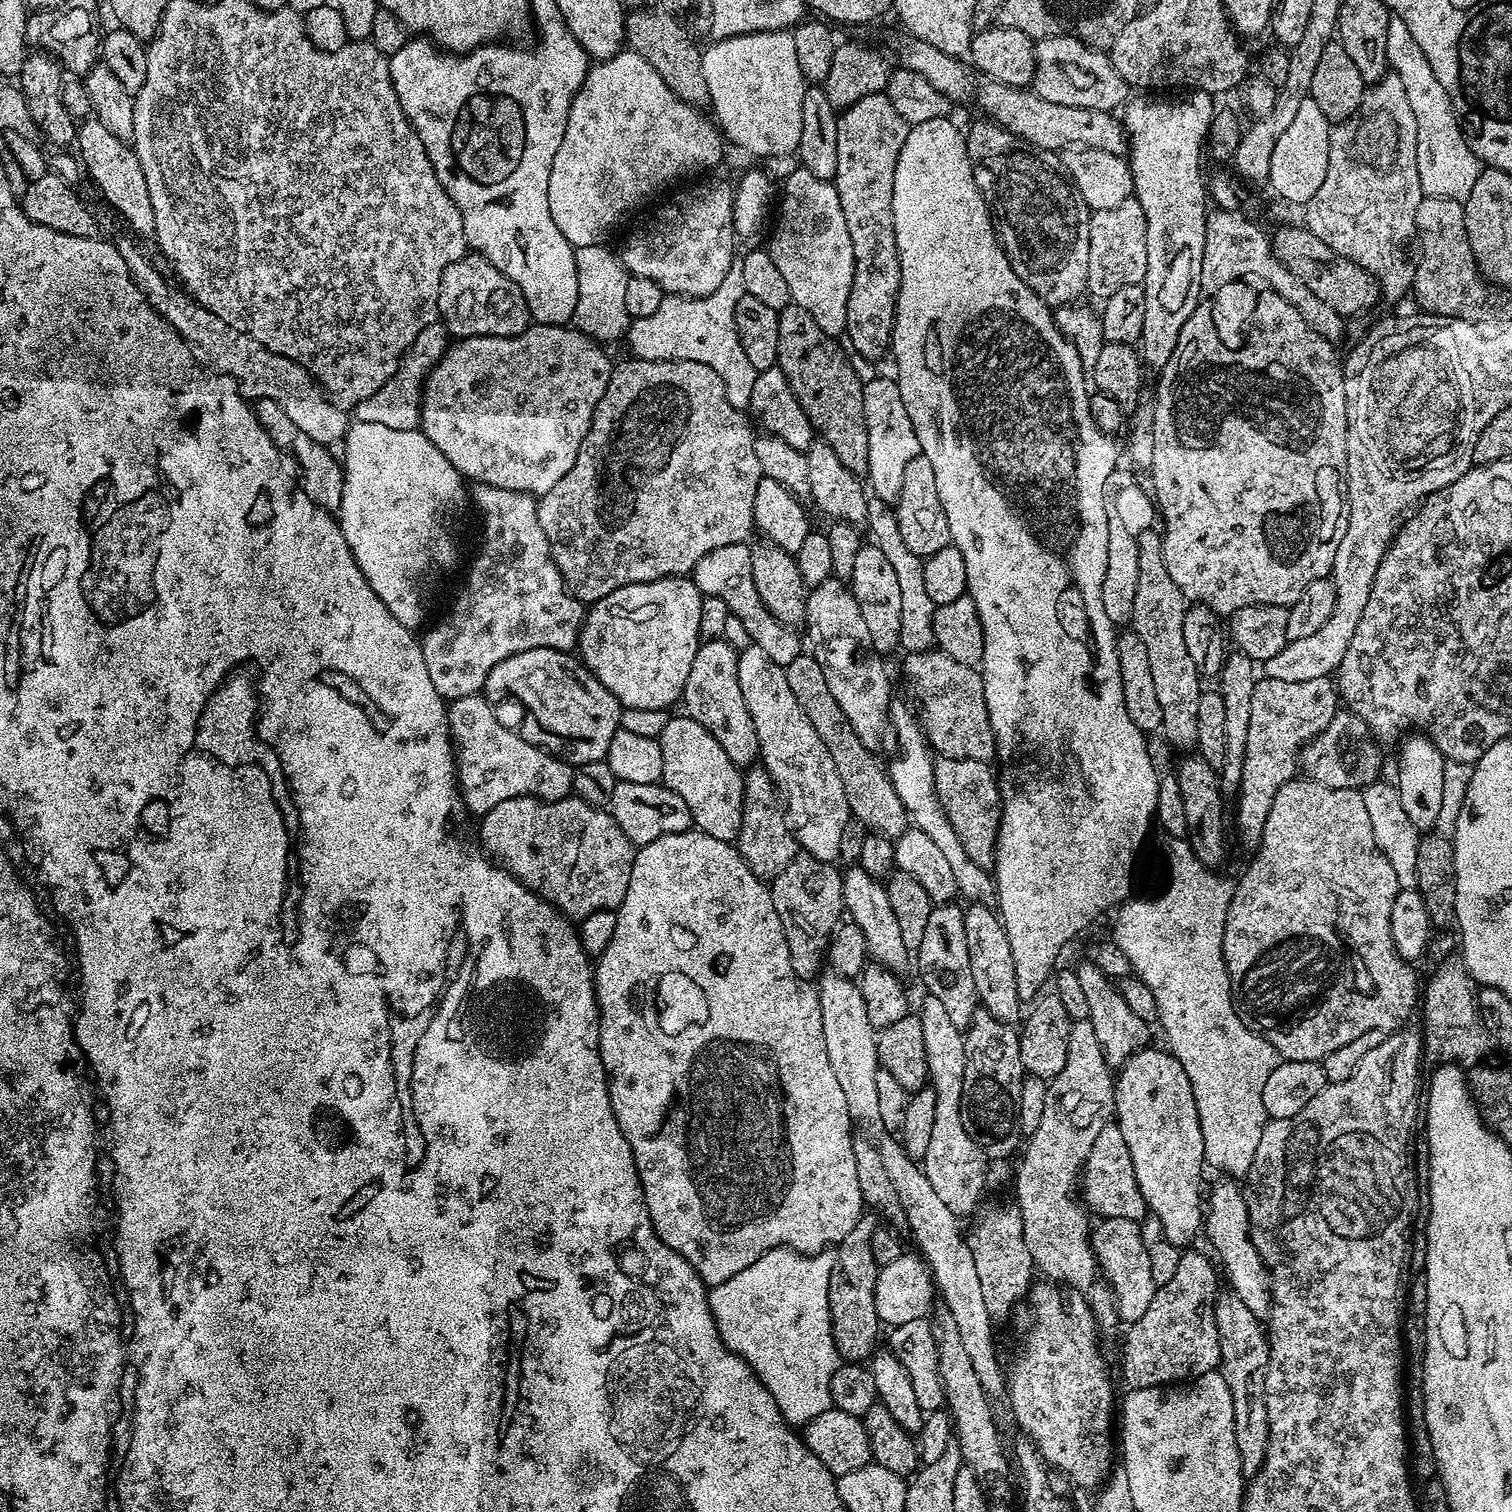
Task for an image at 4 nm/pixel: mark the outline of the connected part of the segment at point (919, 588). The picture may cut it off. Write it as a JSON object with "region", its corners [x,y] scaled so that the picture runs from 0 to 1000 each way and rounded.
{"region":[[[578,327],[574,329],[574,337],[573,337],[573,350],[574,349],[573,356],[589,371],[592,382],[594,382],[594,390],[597,398],[595,428],[599,432],[613,431],[619,425],[618,422],[618,406],[619,401],[615,398],[615,392],[612,390],[612,384],[610,380],[611,370],[603,364],[600,363],[599,358],[597,356],[597,352],[594,351],[594,343],[591,335],[585,331]]]}

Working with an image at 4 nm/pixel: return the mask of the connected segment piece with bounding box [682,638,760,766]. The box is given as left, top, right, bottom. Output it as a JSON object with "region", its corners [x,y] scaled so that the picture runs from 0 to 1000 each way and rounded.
{"region":[[[479,423],[466,423],[459,435],[459,440],[456,440],[451,466],[452,466],[452,470],[455,474],[471,485],[475,493],[480,496],[483,504],[487,507],[497,507],[501,505],[503,494],[496,470],[493,470],[493,462],[491,462],[491,454],[488,454],[489,437],[487,430],[483,428]]]}

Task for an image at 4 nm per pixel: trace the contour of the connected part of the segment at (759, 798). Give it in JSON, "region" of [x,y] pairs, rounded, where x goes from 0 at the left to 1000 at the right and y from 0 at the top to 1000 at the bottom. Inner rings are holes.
{"region":[[[503,507],[498,507],[495,511],[497,511],[492,513],[492,535],[485,560],[502,582],[509,583],[513,579],[517,578],[520,573],[522,573],[522,570],[528,565],[528,562],[524,550],[519,544],[518,536],[514,534],[515,524],[507,511]]]}

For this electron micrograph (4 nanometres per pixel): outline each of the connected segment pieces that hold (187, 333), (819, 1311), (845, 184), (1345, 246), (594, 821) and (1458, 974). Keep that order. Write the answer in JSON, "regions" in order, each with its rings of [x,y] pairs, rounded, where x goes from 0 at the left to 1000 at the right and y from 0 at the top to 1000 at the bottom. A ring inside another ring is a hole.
{"regions":[[[[77,158],[76,163],[81,168],[87,185],[91,189],[91,192],[94,192],[98,202],[109,213],[115,216],[116,220],[124,225],[144,247],[153,249],[157,252],[161,261],[165,265],[181,266],[187,271],[189,271],[189,274],[194,278],[194,282],[197,282],[197,284],[200,284],[204,289],[208,290],[208,292],[216,295],[228,290],[231,280],[231,273],[220,267],[214,257],[206,251],[199,241],[176,231],[173,226],[165,224],[161,220],[155,218],[155,216],[139,208],[139,205],[130,201],[124,192],[120,192],[116,187],[110,188],[108,181],[106,181],[106,178],[101,175],[97,169],[95,169],[86,159]]],[[[510,825],[493,840],[488,840],[480,848],[470,850],[468,866],[477,888],[486,897],[490,897],[508,920],[516,937],[522,943],[535,942],[550,931],[548,914],[557,900],[550,888],[550,875],[548,866],[548,851],[550,831],[547,827],[532,829],[523,825]]],[[[585,61],[575,62],[565,70],[558,72],[554,81],[554,114],[552,118],[554,126],[554,134],[557,134],[557,144],[560,144],[560,152],[562,152],[562,163],[565,163],[565,187],[562,192],[562,200],[560,200],[560,216],[558,222],[561,222],[560,229],[571,238],[582,238],[590,227],[590,214],[593,210],[593,195],[595,191],[595,174],[591,157],[590,129],[591,128],[591,112],[594,110],[594,102],[601,91],[602,83],[591,73],[591,67]]],[[[919,49],[908,58],[910,59],[908,61],[907,59],[901,76],[896,80],[897,82],[894,91],[890,94],[887,101],[886,99],[885,102],[882,103],[881,108],[878,109],[878,117],[876,118],[872,128],[869,128],[869,131],[862,138],[862,147],[869,155],[874,157],[877,163],[898,173],[907,181],[913,187],[916,199],[926,198],[929,195],[932,195],[937,183],[937,173],[935,169],[934,172],[933,161],[934,158],[938,156],[937,142],[938,136],[942,131],[938,115],[939,87],[935,70],[933,69],[933,64],[926,50]]],[[[380,525],[362,530],[343,526],[329,530],[318,542],[317,558],[319,563],[374,606],[386,607],[394,603],[407,602],[414,594],[421,561],[411,552],[404,536],[389,532]]],[[[958,633],[950,642],[944,651],[942,650],[939,663],[939,671],[942,675],[940,687],[942,689],[941,702],[947,706],[953,704],[962,704],[968,706],[979,703],[981,697],[987,693],[987,687],[979,675],[976,659],[977,649],[971,644],[968,633]]]]}

